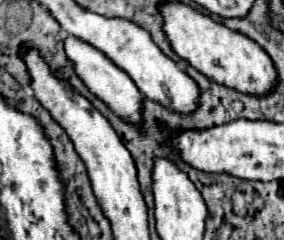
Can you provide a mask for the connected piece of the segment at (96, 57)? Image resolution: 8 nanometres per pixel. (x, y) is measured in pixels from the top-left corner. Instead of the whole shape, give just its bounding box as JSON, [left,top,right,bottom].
[64,36,142,122]

